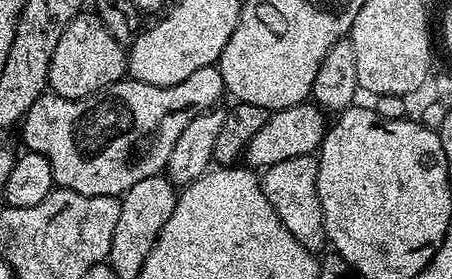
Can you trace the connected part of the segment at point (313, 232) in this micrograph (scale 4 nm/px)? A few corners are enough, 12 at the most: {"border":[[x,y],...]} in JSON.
{"border":[[314,155],[261,176],[269,206],[312,254],[329,244]]}

